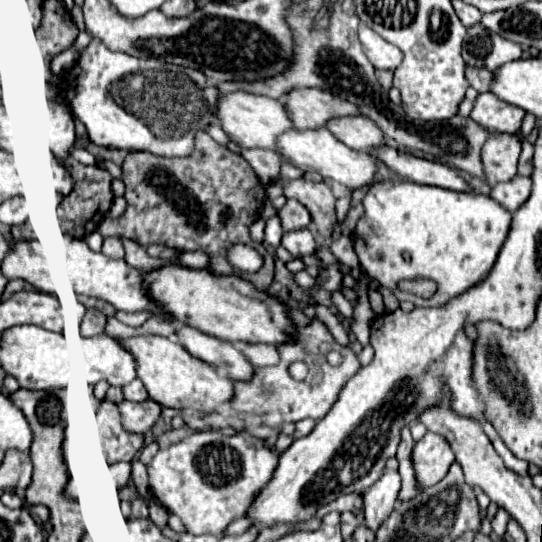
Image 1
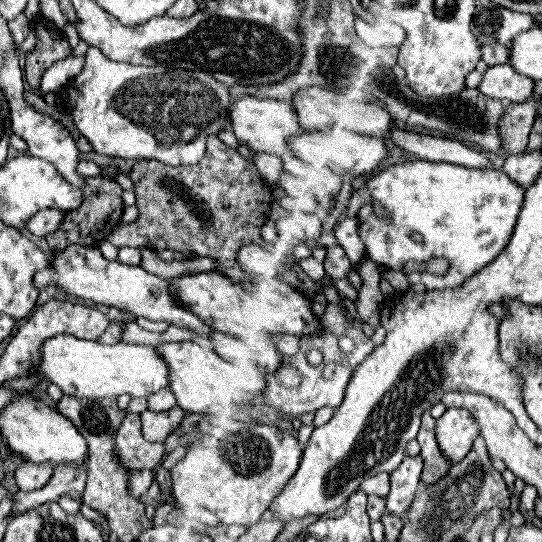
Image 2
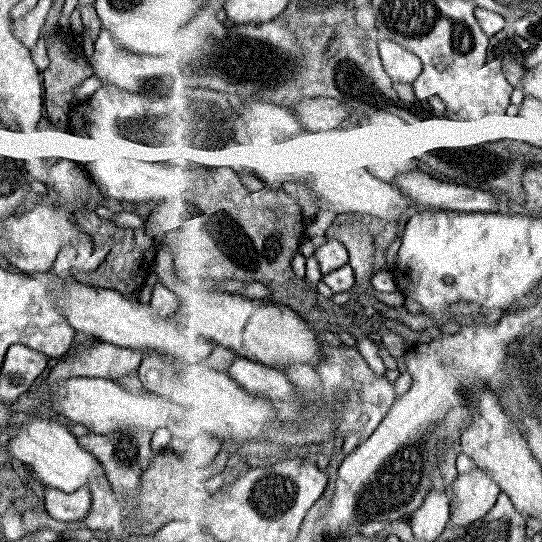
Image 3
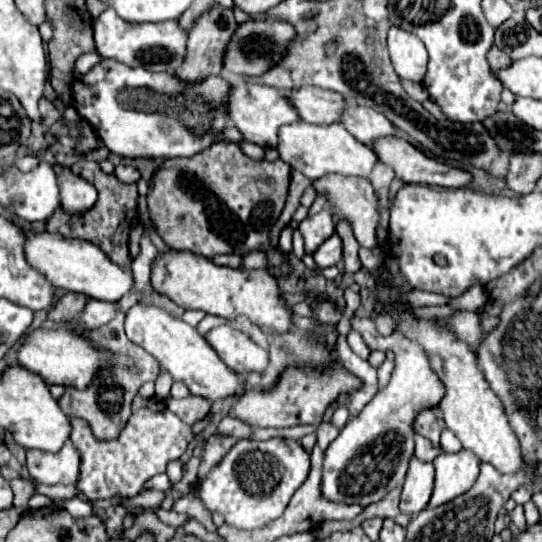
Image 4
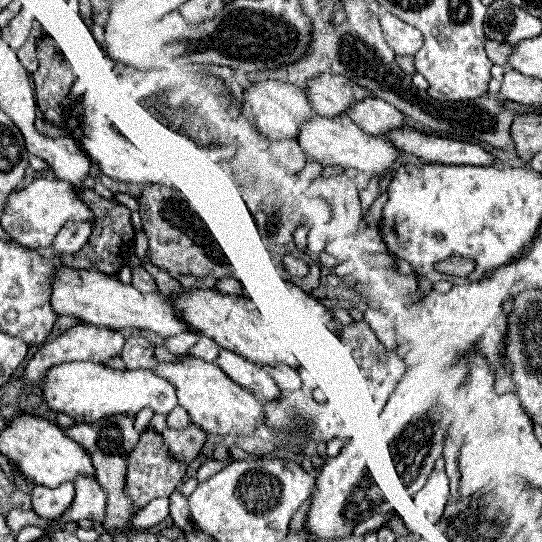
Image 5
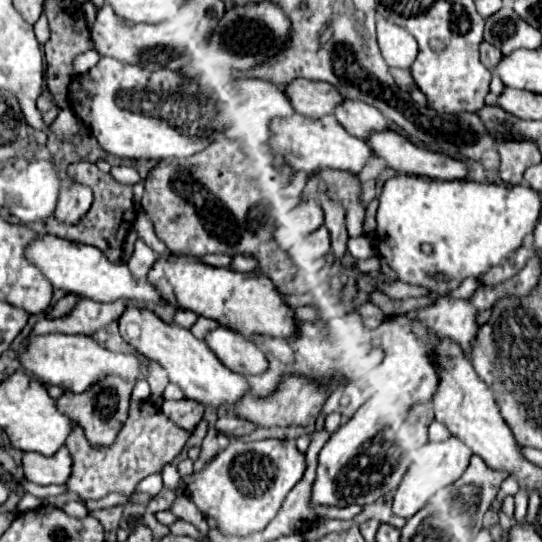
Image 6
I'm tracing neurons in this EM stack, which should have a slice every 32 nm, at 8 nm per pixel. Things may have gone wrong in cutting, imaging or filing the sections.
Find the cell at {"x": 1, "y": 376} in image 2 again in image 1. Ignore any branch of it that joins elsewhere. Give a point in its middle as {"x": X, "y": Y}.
{"x": 37, "y": 308}

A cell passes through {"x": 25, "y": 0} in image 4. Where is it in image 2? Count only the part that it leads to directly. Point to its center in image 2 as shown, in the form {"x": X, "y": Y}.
{"x": 14, "y": 3}

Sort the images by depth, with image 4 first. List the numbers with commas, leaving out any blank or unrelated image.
4, 6, 3, 5, 1, 2

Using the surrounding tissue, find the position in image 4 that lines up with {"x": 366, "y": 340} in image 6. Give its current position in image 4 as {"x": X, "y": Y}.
{"x": 380, "y": 348}

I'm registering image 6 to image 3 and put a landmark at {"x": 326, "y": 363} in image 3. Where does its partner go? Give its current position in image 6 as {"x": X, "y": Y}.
{"x": 307, "y": 344}

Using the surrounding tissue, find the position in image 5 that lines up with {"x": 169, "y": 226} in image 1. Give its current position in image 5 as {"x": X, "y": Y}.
{"x": 193, "y": 257}

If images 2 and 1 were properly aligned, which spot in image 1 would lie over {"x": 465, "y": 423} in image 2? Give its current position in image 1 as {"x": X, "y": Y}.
{"x": 444, "y": 445}

